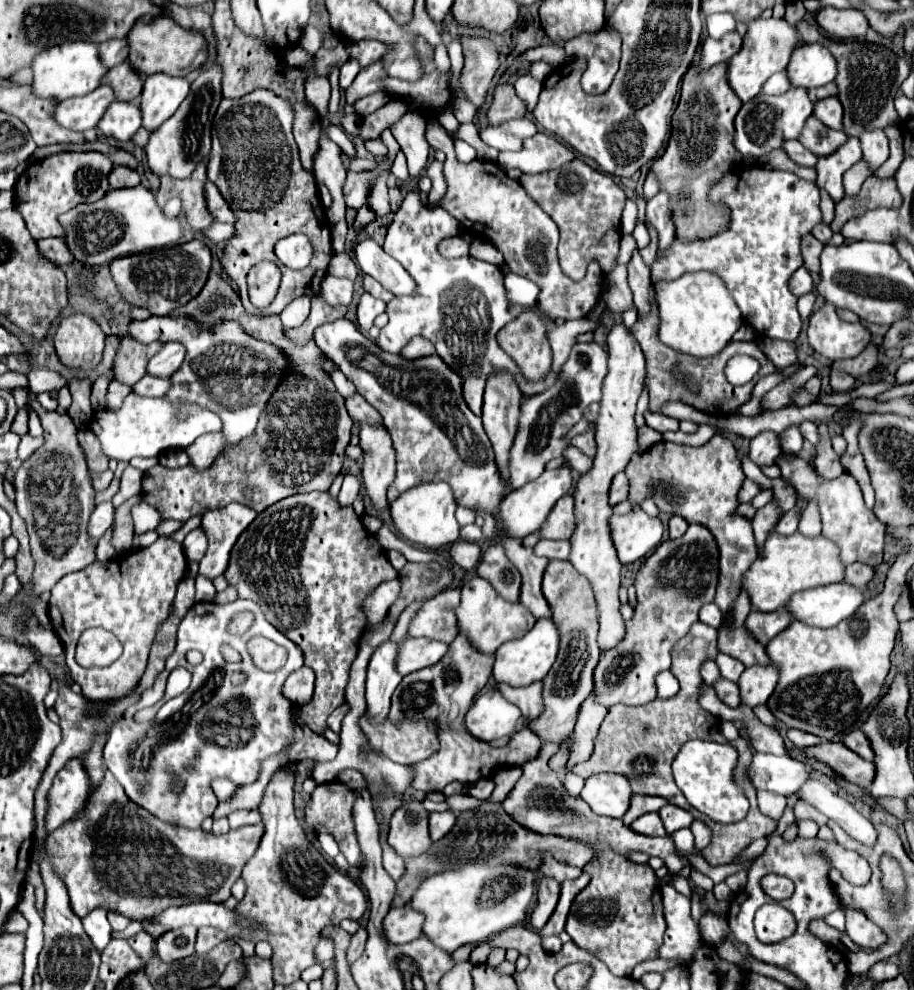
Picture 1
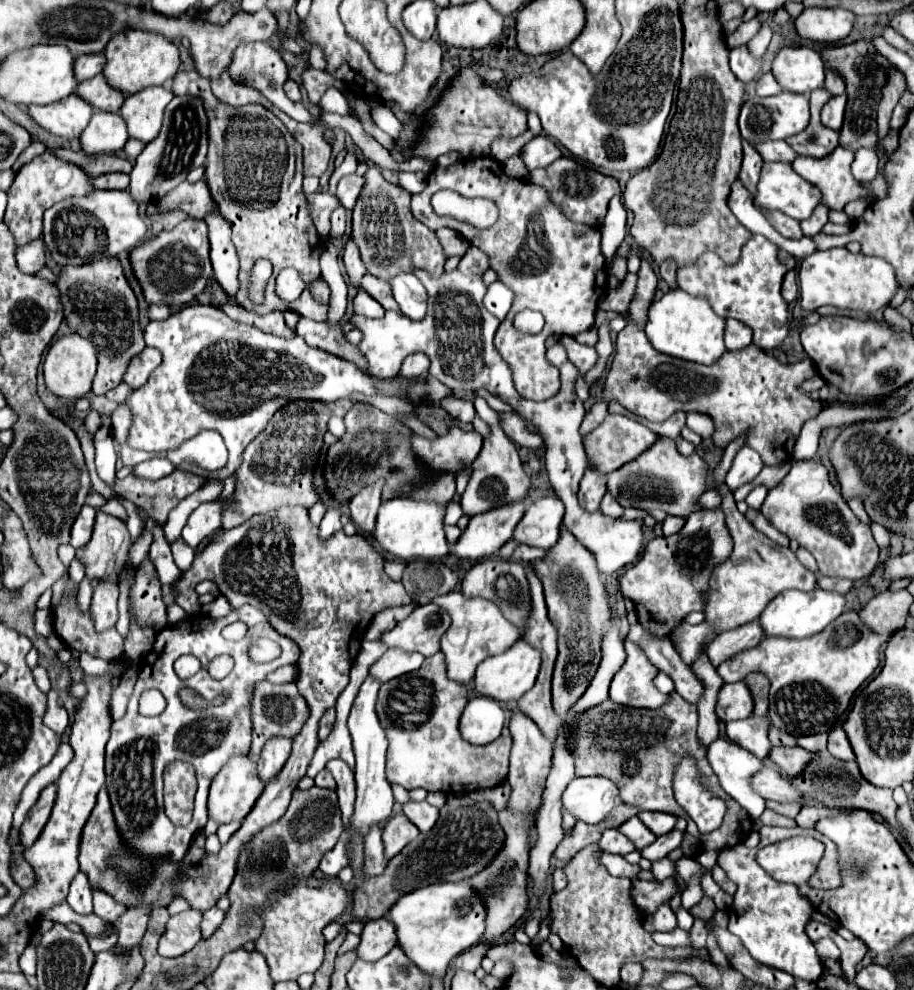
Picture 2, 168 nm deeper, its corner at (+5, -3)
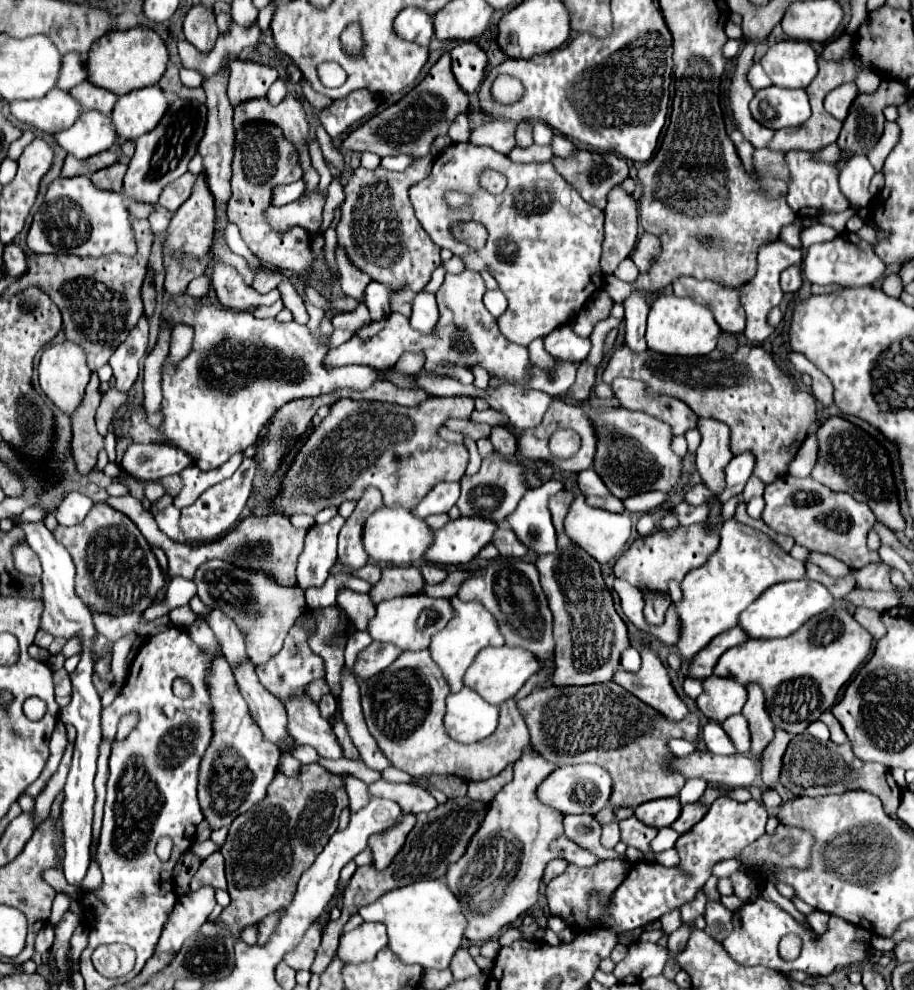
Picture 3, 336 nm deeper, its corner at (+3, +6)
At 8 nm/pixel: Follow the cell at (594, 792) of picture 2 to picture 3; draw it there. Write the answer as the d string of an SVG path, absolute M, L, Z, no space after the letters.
M565 765L549 773L541 785L537 787L537 799L551 807L561 811L563 815L569 813L599 813L611 795L611 777L607 777L605 769L599 769L599 765Z

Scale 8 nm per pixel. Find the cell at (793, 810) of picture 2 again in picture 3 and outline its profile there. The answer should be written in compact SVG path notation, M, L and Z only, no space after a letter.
M775 729L775 737L773 741L765 747L765 751L759 755L759 761L761 761L761 777L763 777L763 783L767 787L773 789L773 785L779 783L779 771L781 771L781 757L787 749L791 741L791 735L781 731L781 729Z

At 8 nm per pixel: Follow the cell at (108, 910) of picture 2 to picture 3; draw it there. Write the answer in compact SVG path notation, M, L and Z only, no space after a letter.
M91 863L91 865L89 865L89 871L87 871L87 875L85 875L85 881L81 883L81 887L83 887L83 889L93 889L93 887L97 887L99 879L101 879L101 873L99 873L97 865Z

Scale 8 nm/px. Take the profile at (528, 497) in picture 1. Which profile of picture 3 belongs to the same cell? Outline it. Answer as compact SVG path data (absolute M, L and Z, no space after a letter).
M459 517L433 533L433 543L423 555L425 561L437 565L469 563L495 533L497 525L479 517Z

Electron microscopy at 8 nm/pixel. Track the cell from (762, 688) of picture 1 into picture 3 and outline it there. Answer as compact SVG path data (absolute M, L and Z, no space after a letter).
M715 675L703 681L703 693L695 699L701 713L707 719L719 723L731 715L741 713L745 701L747 701L747 689L743 685L727 677L715 677Z

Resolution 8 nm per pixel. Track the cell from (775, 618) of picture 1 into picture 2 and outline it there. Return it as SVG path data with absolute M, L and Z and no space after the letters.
M753 620L753 622L749 622L749 624L743 624L743 626L739 626L739 628L727 630L727 632L721 632L721 634L715 638L715 642L709 644L709 648L707 648L709 660L711 660L713 666L717 666L717 664L721 664L723 660L731 658L733 654L757 646L763 638L765 638L765 632L761 630L759 620Z

